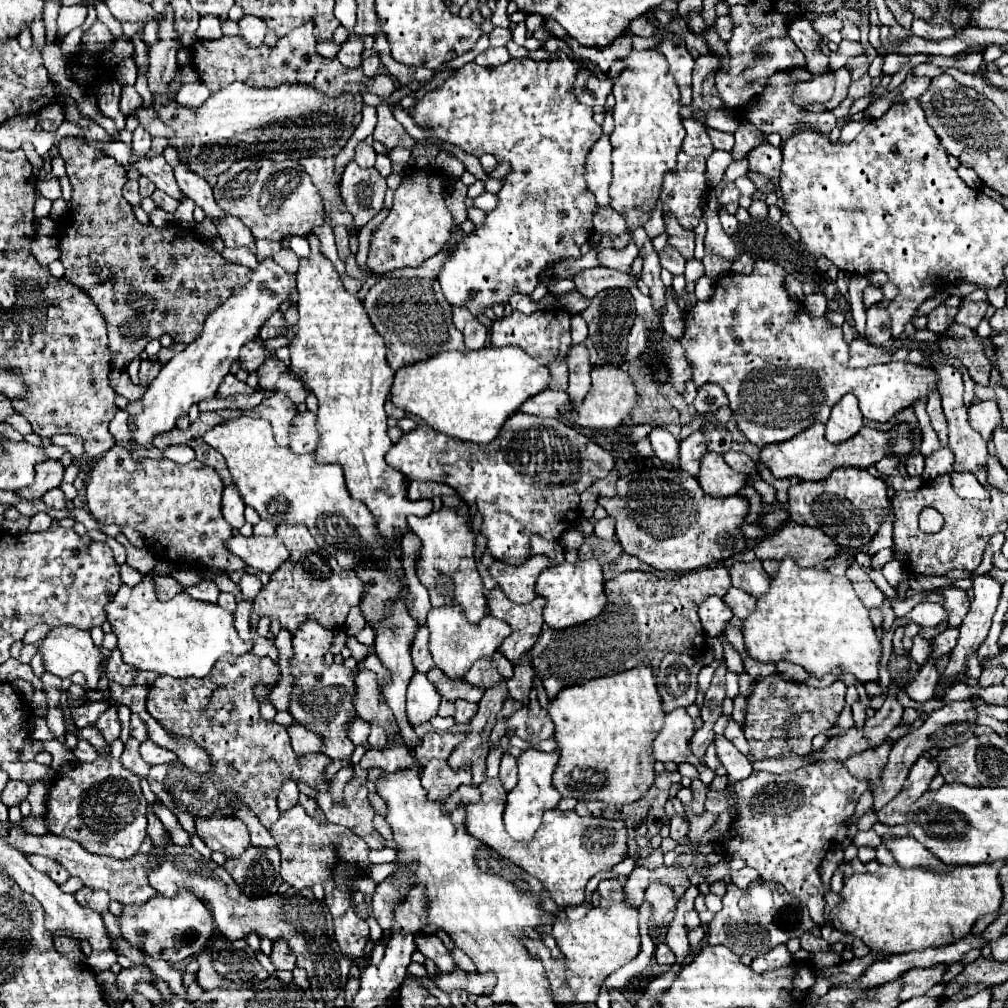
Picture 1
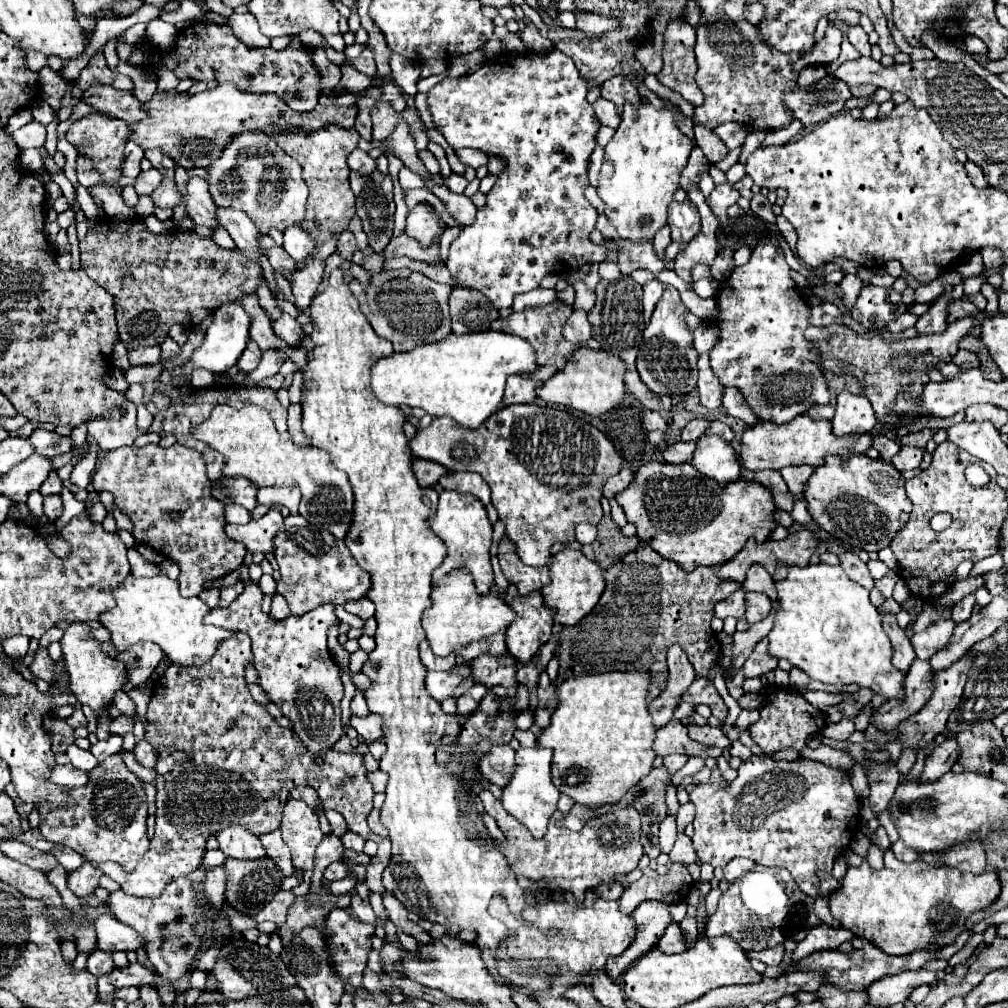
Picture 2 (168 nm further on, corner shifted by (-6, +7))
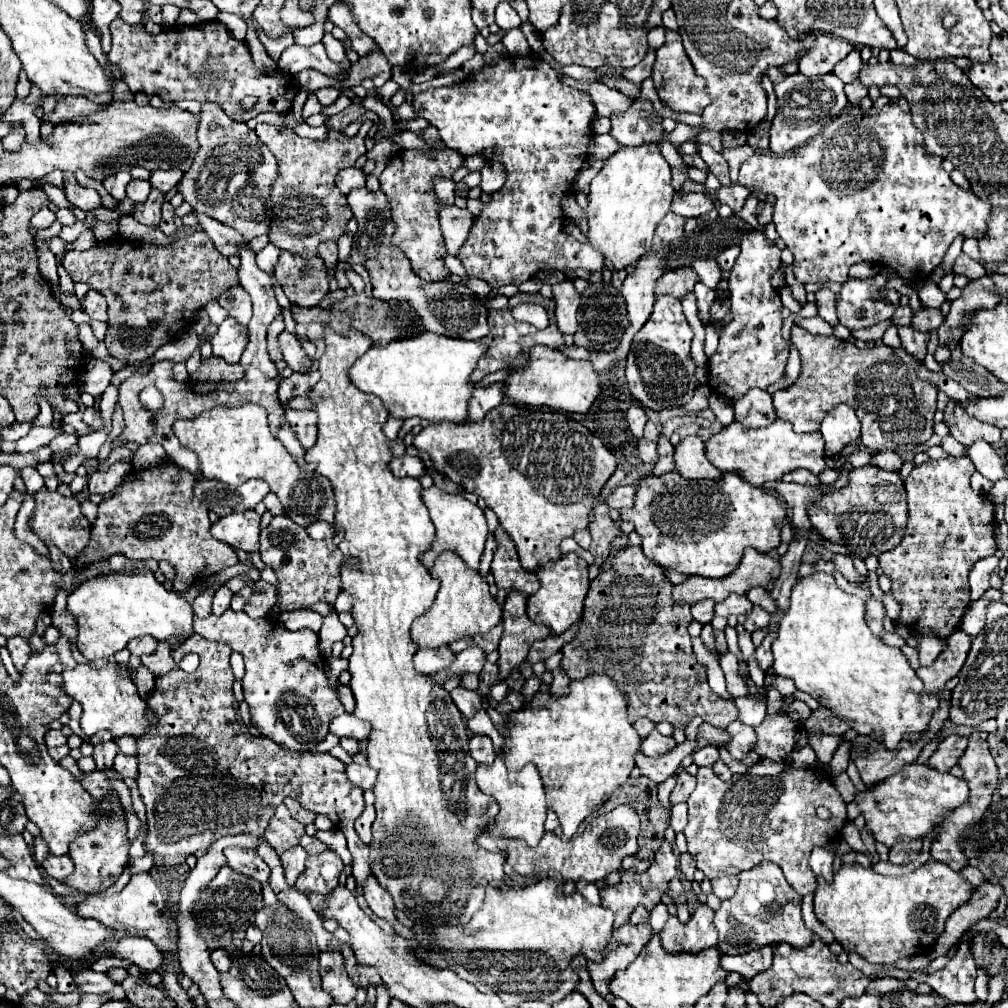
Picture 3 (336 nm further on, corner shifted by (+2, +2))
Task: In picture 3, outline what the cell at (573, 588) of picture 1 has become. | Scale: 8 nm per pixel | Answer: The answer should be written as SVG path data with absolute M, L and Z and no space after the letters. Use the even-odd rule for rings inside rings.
M564 554L560 560L550 562L536 570L536 576L540 580L540 590L532 596L528 596L528 616L536 624L550 626L554 634L566 632L572 624L576 624L582 618L584 610L584 598L590 590L590 578L588 578L588 564L578 558L576 554Z

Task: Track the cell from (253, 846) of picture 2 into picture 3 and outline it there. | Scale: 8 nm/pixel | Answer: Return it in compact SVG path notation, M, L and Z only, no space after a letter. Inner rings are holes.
M226 848L224 856L226 856L226 866L244 876L250 876L258 882L266 882L270 876L270 868L266 866L266 862L248 848Z

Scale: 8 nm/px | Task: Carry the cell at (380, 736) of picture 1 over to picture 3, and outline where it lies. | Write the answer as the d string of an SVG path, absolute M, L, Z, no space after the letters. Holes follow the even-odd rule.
M346 712L338 718L334 718L330 724L330 732L336 734L338 738L348 736L348 738L354 738L358 742L366 740L370 736L370 730L372 730L370 722L364 722L364 720L356 718L354 714L346 714Z

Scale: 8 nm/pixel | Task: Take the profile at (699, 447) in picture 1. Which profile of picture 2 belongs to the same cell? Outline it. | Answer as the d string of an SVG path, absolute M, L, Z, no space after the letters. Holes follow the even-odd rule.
M674 441L670 443L664 451L662 451L662 457L666 463L686 463L690 461L694 453L694 441L692 443L684 443L684 441Z

